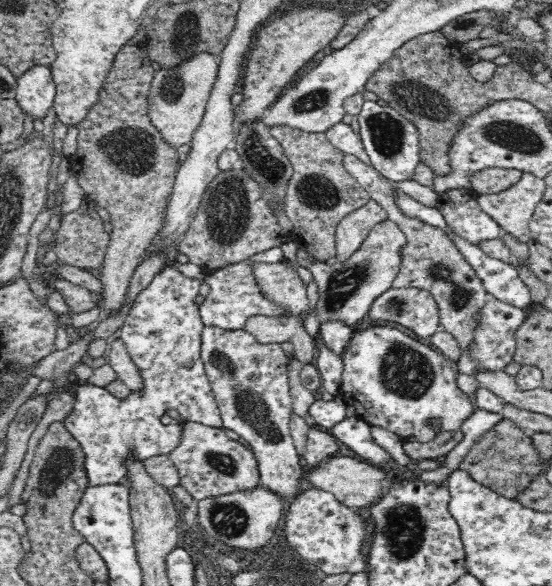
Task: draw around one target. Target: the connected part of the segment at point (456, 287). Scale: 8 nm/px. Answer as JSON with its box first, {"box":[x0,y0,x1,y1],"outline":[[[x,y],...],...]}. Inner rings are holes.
{"box":[343,154,487,350],"outline":[[[345,154],[343,158],[345,170],[364,188],[370,198],[386,212],[387,219],[392,220],[406,235],[406,244],[400,250],[400,270],[393,281],[393,288],[413,287],[426,290],[436,299],[442,330],[454,335],[459,341],[461,350],[468,348],[474,338],[474,328],[478,326],[476,314],[486,304],[487,291],[474,267],[460,252],[456,243],[447,234],[434,226],[424,224],[416,218],[406,217],[398,207],[395,196],[406,194],[427,208],[436,208],[439,195],[431,188],[421,186],[418,182],[406,180],[393,182],[386,179],[356,156]]]}

